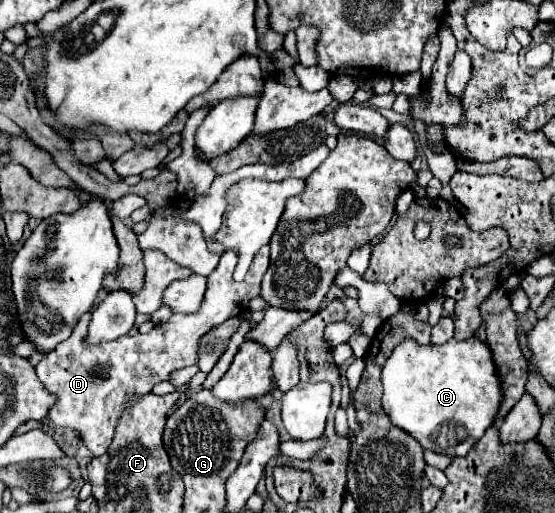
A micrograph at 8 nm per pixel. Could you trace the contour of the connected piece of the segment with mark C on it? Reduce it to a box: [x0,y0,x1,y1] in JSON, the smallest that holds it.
[381,337,503,457]

